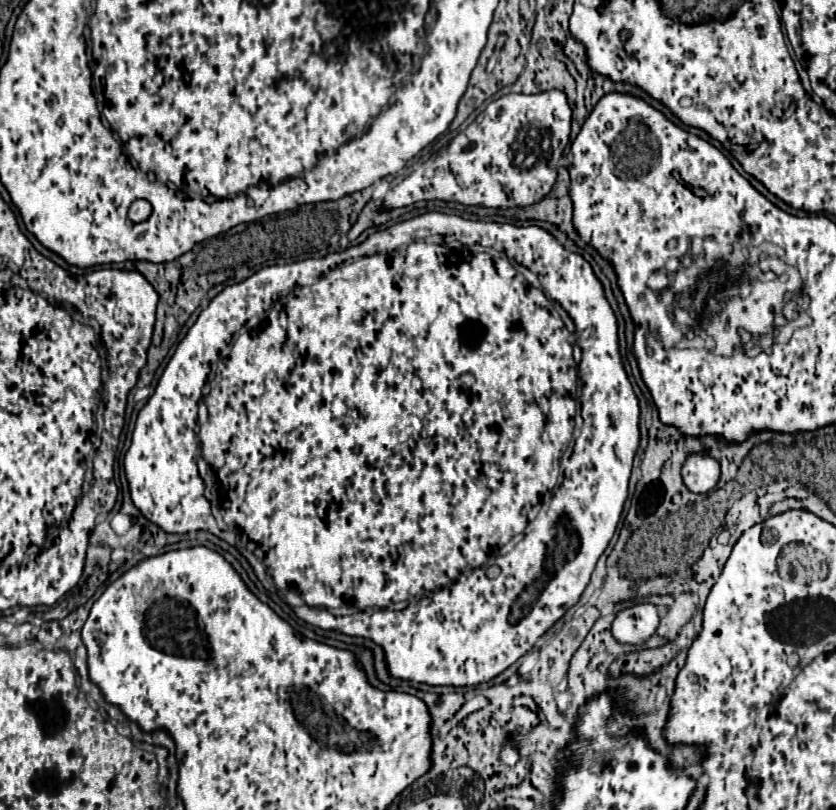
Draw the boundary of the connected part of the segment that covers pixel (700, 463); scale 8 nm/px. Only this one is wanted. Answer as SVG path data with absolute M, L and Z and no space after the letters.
M693 454L683 464L683 482L695 494L713 490L719 482L719 474L719 464L705 454Z

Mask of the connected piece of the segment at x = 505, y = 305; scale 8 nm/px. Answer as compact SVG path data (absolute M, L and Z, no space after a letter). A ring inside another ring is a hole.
M427 212L427 214L423 214L423 216L417 216L417 218L413 218L413 220L405 220L405 222L401 222L401 224L395 224L395 226L391 226L391 228L387 228L387 230L381 230L381 232L375 232L375 234L373 234L373 236L369 236L369 238L367 238L367 240L365 240L365 242L363 242L363 244L359 244L359 246L355 246L355 248L349 248L349 250L345 250L345 252L337 252L337 254L329 254L329 256L325 256L325 258L319 258L319 260L315 260L315 258L311 258L311 260L303 260L303 262L293 262L293 264L285 264L285 266L267 266L267 268L261 268L261 270L259 270L259 272L255 272L255 274L253 274L253 276L249 276L249 278L247 278L247 280L243 280L243 282L239 282L239 284L233 284L233 286L227 286L227 288L225 288L225 290L223 290L223 292L219 292L219 294L217 294L217 296L215 296L215 298L213 298L213 300L211 300L211 304L209 304L209 306L207 306L207 308L205 308L205 310L203 310L203 312L201 312L201 314L199 314L199 318L197 318L197 322L195 322L195 324L193 324L193 328L191 328L191 330L189 330L189 332L187 332L187 336L185 336L185 338L183 338L183 340L181 340L181 344L179 344L179 346L177 346L177 350L175 350L175 354L173 354L173 356L171 356L171 360L169 360L169 364L167 364L167 368L165 368L165 372L163 372L163 376L161 376L161 378L159 378L159 382L157 382L157 388L155 388L155 394L153 394L153 396L151 396L151 398L149 398L149 402L147 402L147 404L145 404L145 406L143 406L143 410L141 410L141 412L139 412L139 416L137 416L137 422L135 422L135 430L133 430L133 438L131 438L131 446L129 446L129 450L127 450L127 454L125 454L125 474L127 474L127 480L129 480L129 488L131 488L131 498L133 498L133 504L135 504L135 506L137 506L137 508L139 508L139 510L141 510L141 514L143 514L143 516L145 516L145 518L147 518L147 520L151 520L151 522L153 522L153 524L157 524L157 526L159 526L159 528L163 528L163 530L165 530L165 532L171 532L171 534L187 534L187 532L197 532L197 530L207 530L207 532L211 532L211 534L214 534L214 535L215 535L215 536L217 536L217 537L219 537L219 538L220 538L220 539L222 539L222 540L227 540L227 542L231 542L231 544L235 544L235 546L239 546L239 552L241 552L241 554L243 554L243 556L245 556L245 558L247 558L247 560L249 560L249 564L251 564L251 566L255 566L255 568L257 568L257 570L261 570L261 566L263 566L263 568L267 568L267 572L269 572L269 576L271 576L271 578L273 578L273 582L275 582L275 584L277 584L277 586L297 586L297 592L299 592L299 594L301 594L301 596L303 596L303 600L305 600L305 605L304 605L304 606L301 606L301 607L298 607L298 608L297 608L297 616L299 616L299 618L303 618L303 620L305 620L305 622L309 622L309 624L313 624L313 626L319 626L319 628L323 628L323 630L337 630L337 632L343 632L343 634L349 634L349 636L363 636L363 638L371 638L371 640L373 640L373 642L375 642L375 644L379 644L379 646L383 646L383 650L385 650L385 660L387 660L387 668L389 668L389 672L391 672L391 676L395 676L395 678L401 678L401 680L413 680L413 682L416 682L416 683L425 683L425 684L431 684L431 686L453 686L453 687L464 687L464 686L466 686L466 687L471 687L471 686L477 686L477 684L483 684L483 682L489 682L489 680L491 680L491 678L495 678L495 676L497 676L497 674L501 674L501 672L503 672L503 670L507 670L507 668L509 668L509 666L511 666L511 664L515 664L515 662L517 662L517 660L519 660L519 658L521 658L521 656L523 656L523 654L525 654L525 652L529 652L529 650L531 650L531 648L533 648L533 646L535 646L535 644L537 644L537 640L539 640L539 638L541 638L541 636L543 636L543 634L545 634L545 632L547 632L547 630L549 630L549 628L551 628L551 626L553 626L553 624L555 624L555 622L557 622L557 620L561 620L561 618L563 618L563 616L565 616L565 612L567 612L567 610L569 610L569 608L571 608L571 606L575 606L575 604L577 604L577 602L579 602L579 598L581 598L581 594L583 594L583 590L585 590L585 588L587 588L587 584L589 584L589 581L590 581L590 578L591 578L591 574L592 574L592 572L593 572L593 571L594 571L594 570L595 570L595 564L597 564L597 560L599 560L599 556L601 556L601 554L603 554L603 552L605 552L605 548L607 548L607 544L609 544L609 540L611 540L611 538L613 538L613 534L615 534L615 530L617 530L617 524L619 524L619 518L621 518L621 512L623 512L623 504L625 504L625 500L627 500L627 482L629 482L629 474L631 474L631 466L633 466L633 456L635 456L635 452L637 452L637 448L639 448L639 402L637 402L637 398L635 398L635 392L633 392L633 388L631 388L631 382L629 382L629 378L627 378L627 374L625 374L625 370L623 370L623 364L621 364L621 354L619 354L619 344L617 344L617 318L615 318L615 314L613 314L613 310L611 310L611 306L609 306L609 302L607 302L607 300L605 300L605 294L603 294L603 286L601 286L601 282L599 282L599 280L597 280L597 278L595 278L595 274L593 274L593 270L591 270L591 266L589 266L589 264L587 264L587 262L585 262L585 260L583 260L583 256L579 256L579 254L573 254L573 252L569 252L569 250L565 250L565 248L563 248L563 246L561 246L561 244L559 244L559 242L557 242L557 240L555 240L555 238L553 238L553 236L551 236L551 234L547 234L547 232L545 232L545 230L541 230L541 228L539 228L539 226L527 226L527 228L517 228L517 226L511 226L511 224L497 224L497 222L481 222L481 220L477 220L477 222L473 222L473 220L465 220L465 218L459 218L459 216L453 216L453 214L441 214L441 212ZM491 250L497 250L497 252L501 252L501 256L493 256L493 252L491 252ZM575 344L577 344L577 346L581 346L581 352L583 352L583 358L581 358L581 364L579 364L579 378L577 378L577 364L575 364L575 360L573 360L573 346L575 346ZM213 362L219 362L219 363L218 363L218 364L217 364L217 370L216 370L216 374L215 374L215 378L213 378L213 380L211 380L211 384L208 384L208 383L206 383L206 385L205 385L205 382L207 382L207 376L209 376L209 374L207 374L207 370L211 370L211 364L213 364ZM579 380L581 380L581 382L583 382L583 398L581 398L581 414L580 414L580 409L579 409L579 407L578 407L578 409L577 409L577 412L576 412L576 414L575 414L575 408L577 408L577 400L579 400L579 396L581 396L581 392L579 392ZM576 438L577 438L577 440L575 440L575 446L573 446L573 454L571 454L571 458L569 458L569 460L567 460L567 458L561 458L561 456L565 456L565 454L567 454L567 448L569 448L569 444L571 444L571 440L573 440L573 439L576 439ZM201 456L203 456L203 460L205 460L205 462L207 462L207 464L209 464L209 474L211 474L211 484L209 484L209 486L205 486L205 484L203 484L203 480L201 480L201 478L199 478L199 472L197 472L197 460L199 460L199 458L201 458ZM549 492L553 492L553 496L551 496L551 500L549 500L549 509L548 509L548 510L547 510L547 514L546 514L546 516L545 516L545 520L540 520L540 521L543 521L543 522L539 522L539 526L535 526L535 530L529 530L529 526L531 526L531 522L533 522L533 520L535 520L535 518L537 518L537 514L539 514L539 510L541 510L541 506L543 506L543 500L545 500L545 494L549 494ZM207 500L209 500L209 502L211 502L211 506L213 506L213 504L217 504L217 508L219 508L219 512L221 512L221 518L223 518L223 522L225 522L225 526L227 526L227 528L229 528L229 532L230 532L230 533L226 533L226 532L225 532L225 531L223 531L223 530L221 530L221 529L219 529L219 527L218 527L218 526L217 526L217 522L215 522L215 518L213 518L213 514L211 514L211 506L207 506ZM559 522L565 522L565 524L567 524L567 526L569 526L569 528L571 528L571 530L575 530L575 532L577 532L577 534L579 534L579 538L575 538L575 534L567 534L567 530L563 530L563 534L559 534L559 538L555 538L555 536L557 536L557 532L559 532ZM519 534L523 534L523 536L521 536L521 540L519 540L519 542L517 542L517 544L515 544L515 546L511 546L511 544L509 544L509 542L511 542L511 540L513 540L513 538L519 538ZM549 542L551 542L551 558L547 558L547 566L559 566L559 562L565 562L565 564L563 564L563 568L561 568L561 582L559 582L559 570L555 570L555 576L553 576L553 578L551 578L551 580L549 580L549 584L547 584L547 588L545 588L545 590L543 590L543 582L533 582L533 580L535 580L535 578L537 578L537 576L539 576L539 572L541 572L541 568L543 568L543 564L545 564L545 554L547 554L547 544L549 544ZM489 566L499 566L499 568L501 568L501 572L499 572L499 576L495 576L495 578L487 578L487 574L485 574L485 570L487 570L487 568L489 568ZM527 584L533 584L533 586L535 586L535 584L537 584L537 586L539 586L539 588L537 588L537 590L533 590L533 588L529 588L529 586L527 586ZM403 600L409 600L409 604L407 604L407 606L405 606L405 608L403 608L403 610L393 610L393 604L397 604L397 602L403 602Z

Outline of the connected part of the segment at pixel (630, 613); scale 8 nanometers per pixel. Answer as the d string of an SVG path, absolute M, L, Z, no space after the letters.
M635 604L617 614L613 622L613 638L619 644L641 646L655 634L657 624L659 616L653 604Z

